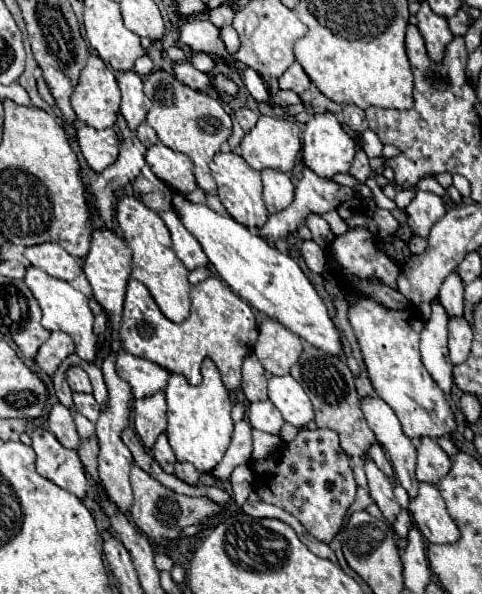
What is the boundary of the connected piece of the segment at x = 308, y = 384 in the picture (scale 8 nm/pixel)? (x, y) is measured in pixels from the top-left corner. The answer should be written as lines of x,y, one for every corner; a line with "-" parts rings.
307,346
301,352
297,364
291,368
291,376
303,386
303,390
311,398
315,408
315,424
319,428
329,428
339,432
341,446
351,458
365,456
369,446
375,442
375,434
371,432
371,428
363,418
363,412
359,408
359,394
355,390
355,376
347,368
345,360
331,356
319,348

